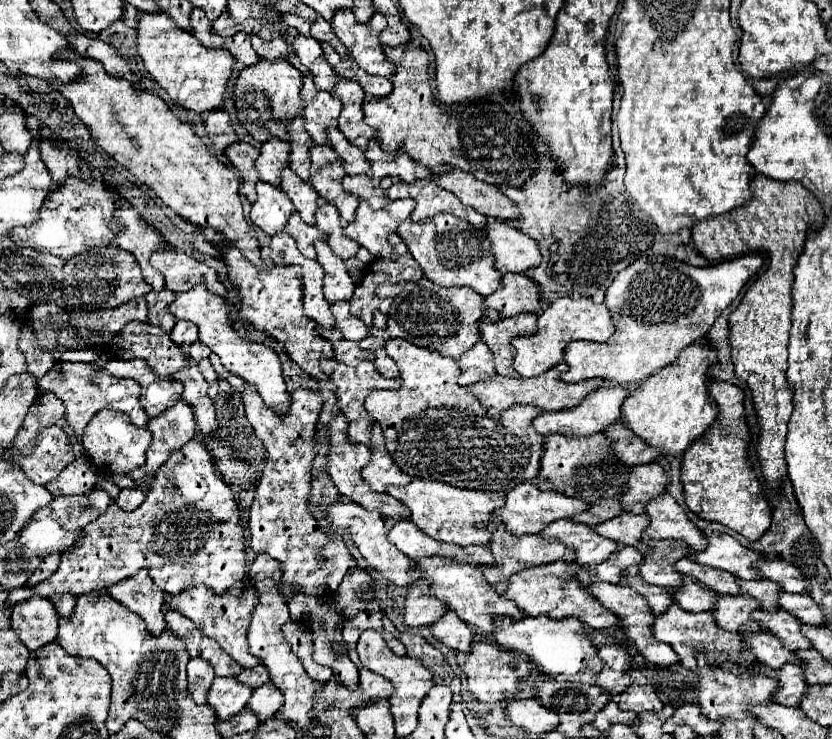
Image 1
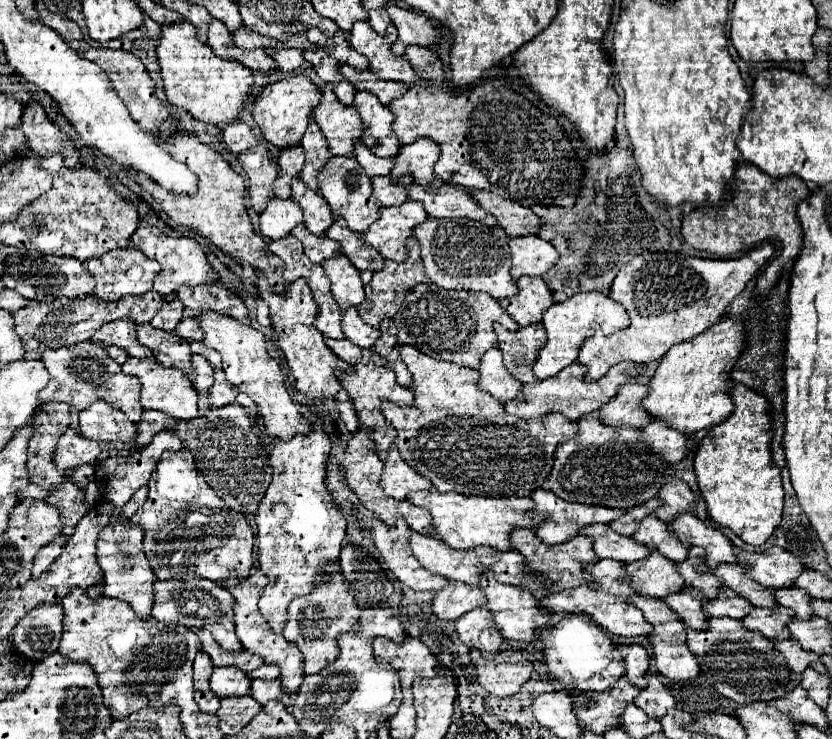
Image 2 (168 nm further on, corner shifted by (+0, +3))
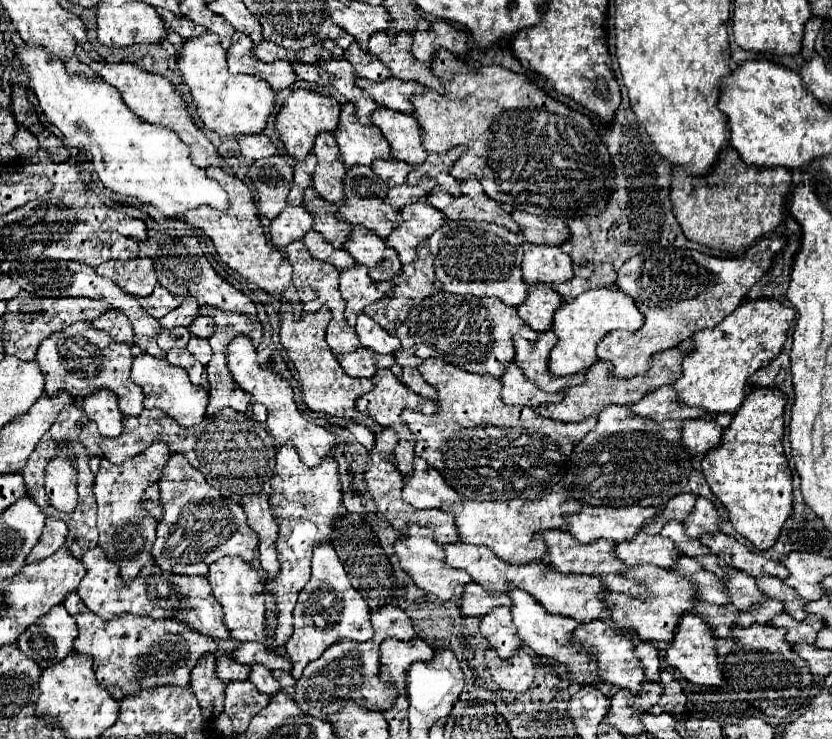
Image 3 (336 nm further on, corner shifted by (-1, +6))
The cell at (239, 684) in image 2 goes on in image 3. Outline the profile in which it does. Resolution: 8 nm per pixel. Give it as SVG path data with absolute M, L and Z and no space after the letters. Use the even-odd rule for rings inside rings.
M222 655L222 657L218 657L216 673L224 683L228 683L228 681L246 681L248 673L250 673L250 667L244 665L244 663L234 661L230 655Z

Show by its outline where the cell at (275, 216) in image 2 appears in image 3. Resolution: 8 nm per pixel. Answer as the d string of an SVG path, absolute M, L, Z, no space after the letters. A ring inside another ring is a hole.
M286 207L270 225L272 243L278 249L300 241L308 231L312 231L312 217L304 207Z

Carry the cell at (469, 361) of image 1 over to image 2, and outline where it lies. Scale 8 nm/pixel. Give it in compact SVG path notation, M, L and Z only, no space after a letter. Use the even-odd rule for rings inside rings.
M489 348L481 356L481 364L477 370L479 370L479 380L477 380L479 390L489 392L501 402L517 398L521 384L505 370L503 356L497 348Z

